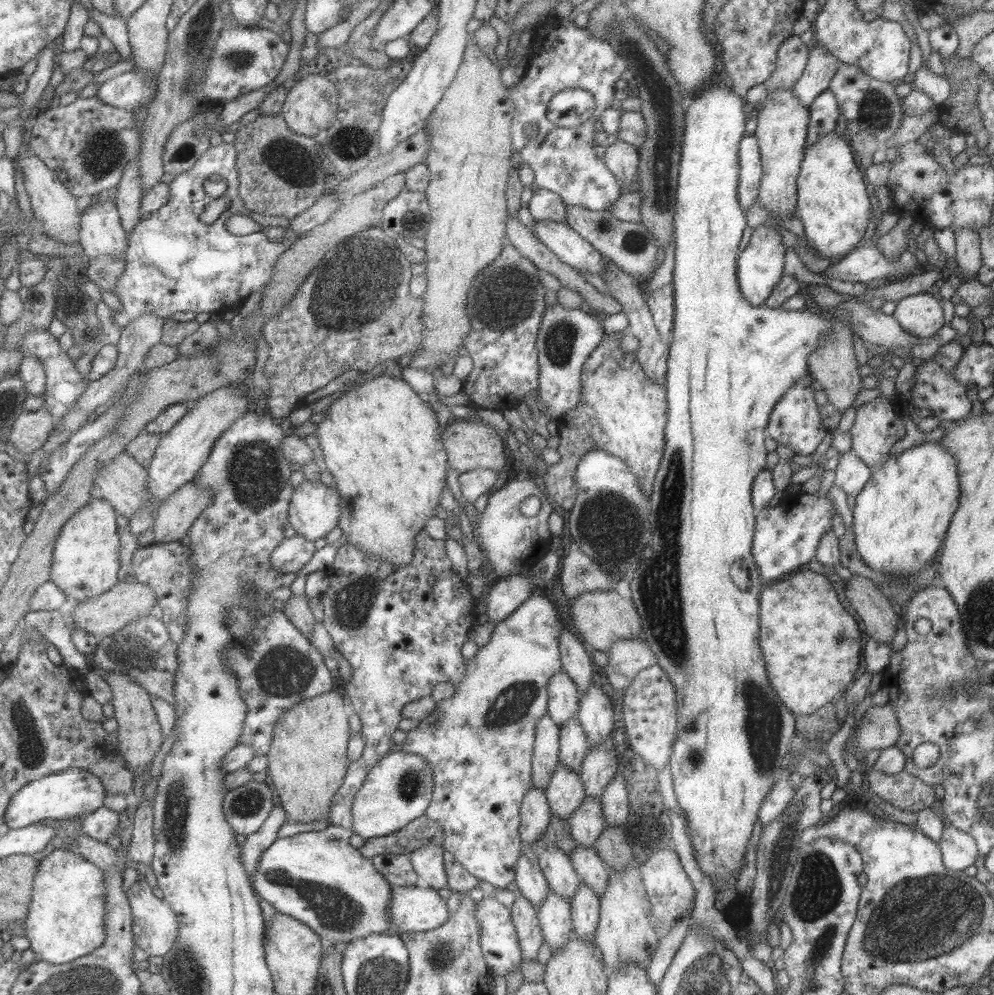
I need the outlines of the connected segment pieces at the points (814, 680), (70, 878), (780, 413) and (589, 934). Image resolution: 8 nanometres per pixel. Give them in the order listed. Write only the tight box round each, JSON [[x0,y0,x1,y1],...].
[[758,572,859,716],[27,849,108,964],[766,373,829,456],[570,882,599,942]]

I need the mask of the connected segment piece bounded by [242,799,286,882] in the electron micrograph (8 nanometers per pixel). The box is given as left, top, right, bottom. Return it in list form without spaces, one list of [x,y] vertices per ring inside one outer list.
[[[275,799],[273,808],[269,814],[269,819],[264,826],[255,834],[251,834],[243,844],[242,859],[245,863],[245,868],[248,870],[250,881],[253,882],[254,872],[258,869],[261,856],[265,853],[269,846],[277,839],[277,832],[280,827],[286,822],[284,808],[280,802]]]

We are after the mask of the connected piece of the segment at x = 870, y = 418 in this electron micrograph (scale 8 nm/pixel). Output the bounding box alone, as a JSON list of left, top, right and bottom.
[848,394,904,469]

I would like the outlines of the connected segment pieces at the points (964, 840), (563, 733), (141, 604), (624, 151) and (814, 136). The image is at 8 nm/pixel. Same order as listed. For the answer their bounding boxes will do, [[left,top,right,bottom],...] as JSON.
[[938,825,978,872],[558,717,589,774],[68,581,158,639],[604,138,638,189],[806,89,840,147]]

